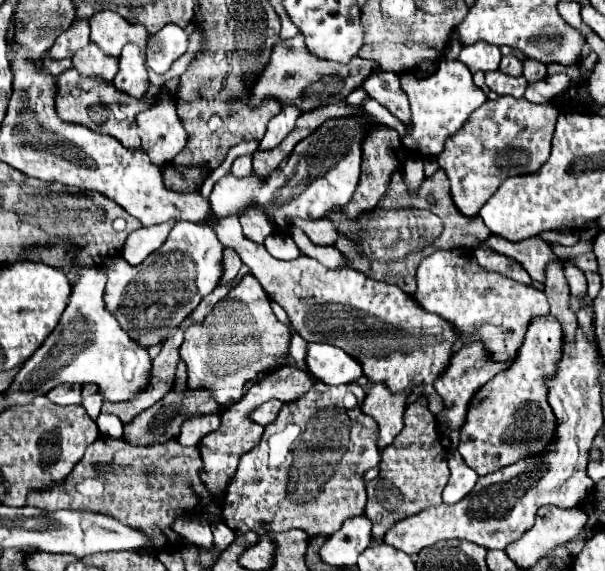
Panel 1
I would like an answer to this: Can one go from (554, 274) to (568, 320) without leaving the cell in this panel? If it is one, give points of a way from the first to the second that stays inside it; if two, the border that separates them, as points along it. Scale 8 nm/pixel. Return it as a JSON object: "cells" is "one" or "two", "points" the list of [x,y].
{"cells":"one","points":[[555,298]]}

